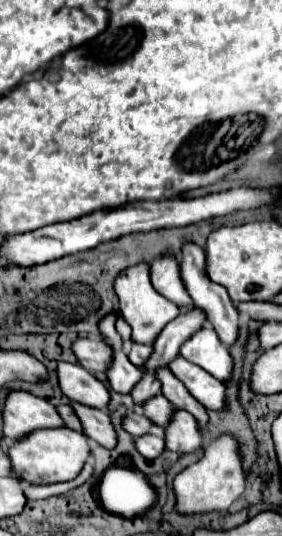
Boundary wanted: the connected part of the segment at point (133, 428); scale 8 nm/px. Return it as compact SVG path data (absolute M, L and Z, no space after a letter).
M134 411L134 413L128 413L128 415L126 415L124 429L126 429L128 433L136 435L136 437L146 435L146 433L162 433L162 435L164 435L164 429L158 431L158 427L152 425L152 421L150 421L146 415L142 415L140 411Z

